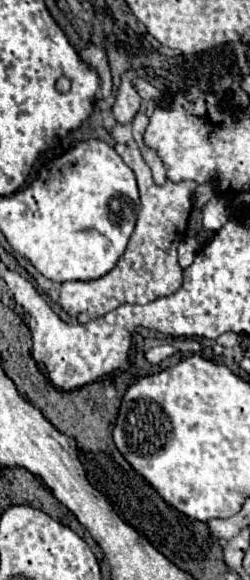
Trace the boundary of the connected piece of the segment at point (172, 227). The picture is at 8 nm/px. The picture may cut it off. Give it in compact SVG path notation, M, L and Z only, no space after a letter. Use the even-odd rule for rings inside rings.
M116 145L116 151L136 175L138 189L140 189L140 213L138 213L136 229L126 247L126 253L118 259L116 267L110 273L94 281L62 283L58 303L70 317L76 317L78 323L94 321L122 303L146 305L154 299L168 297L176 293L182 285L182 267L178 265L176 243L180 243L180 239L184 237L196 183L194 181L180 181L180 183L166 181L162 187L158 187L154 185L150 169L144 163L136 145Z

